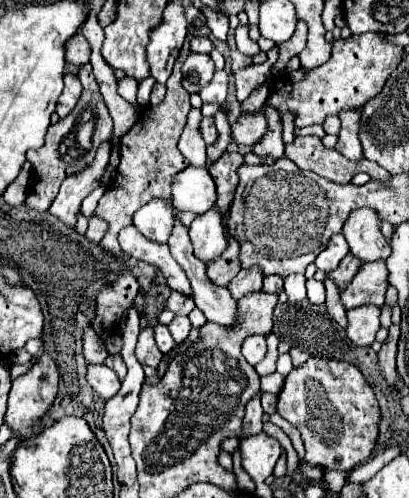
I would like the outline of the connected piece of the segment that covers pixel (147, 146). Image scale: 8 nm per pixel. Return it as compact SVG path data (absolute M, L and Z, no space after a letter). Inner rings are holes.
M192 22L188 26L186 42L184 42L184 46L182 46L182 50L176 58L174 72L166 82L164 102L144 110L140 114L140 120L132 126L132 130L120 138L120 164L116 168L116 176L114 176L112 184L106 188L104 196L98 202L96 216L100 216L102 220L108 222L108 230L106 230L104 238L100 240L100 248L104 248L104 252L114 256L116 260L124 260L124 252L120 250L118 240L116 240L118 232L124 226L132 224L134 212L138 208L142 208L144 204L148 204L148 200L164 198L172 204L172 198L170 198L172 178L174 178L176 172L190 166L190 162L180 154L176 144L178 144L178 138L184 130L186 116L188 116L188 110L190 110L190 92L184 90L184 86L182 86L182 64L190 54L190 40L194 36L192 34L194 30L196 30L196 24Z

